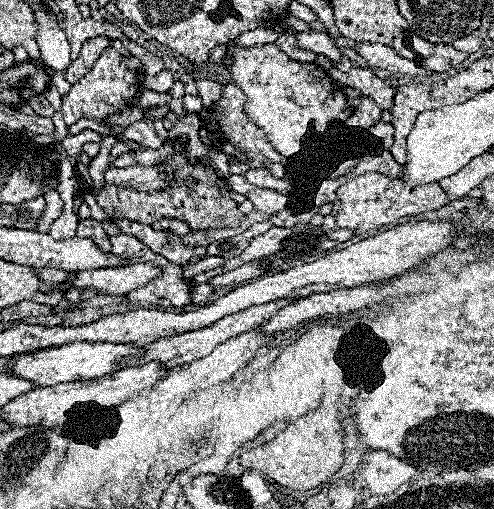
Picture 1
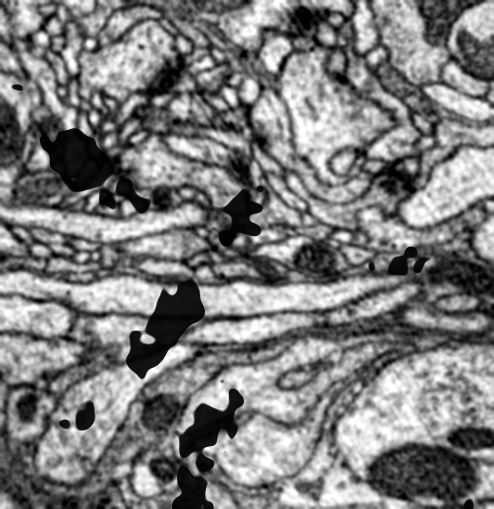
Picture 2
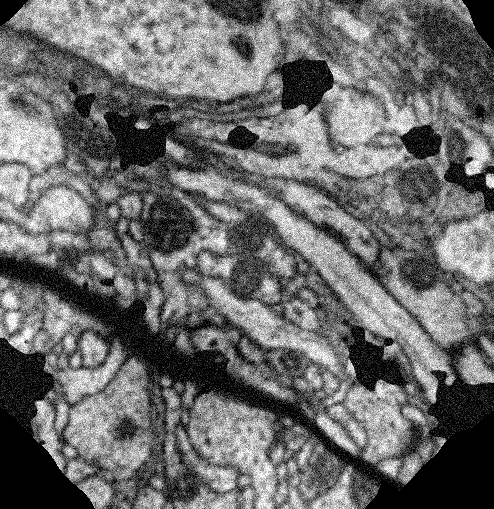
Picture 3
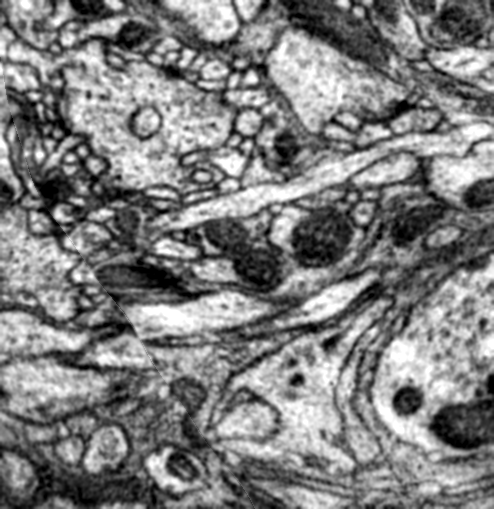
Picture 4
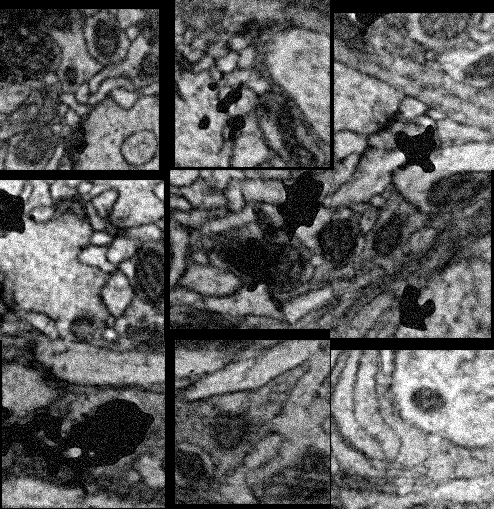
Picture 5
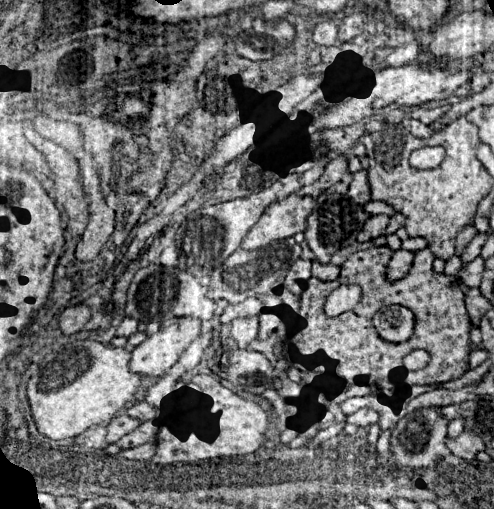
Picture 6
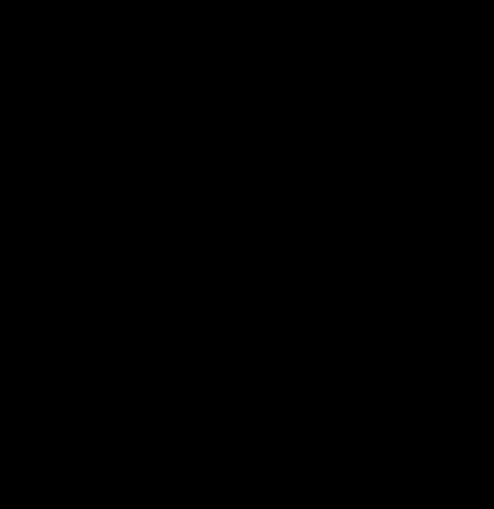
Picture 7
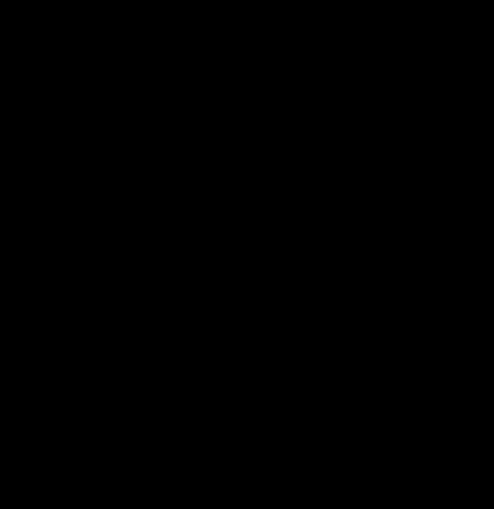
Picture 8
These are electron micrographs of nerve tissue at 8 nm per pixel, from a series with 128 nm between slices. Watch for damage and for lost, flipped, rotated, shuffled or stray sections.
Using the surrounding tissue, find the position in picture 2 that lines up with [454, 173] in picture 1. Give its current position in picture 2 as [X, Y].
[474, 207]

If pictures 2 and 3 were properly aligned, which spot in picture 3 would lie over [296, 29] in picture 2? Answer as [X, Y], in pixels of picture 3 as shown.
[91, 353]

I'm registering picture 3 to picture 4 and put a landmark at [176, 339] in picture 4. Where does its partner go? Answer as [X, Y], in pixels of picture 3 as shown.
[371, 234]

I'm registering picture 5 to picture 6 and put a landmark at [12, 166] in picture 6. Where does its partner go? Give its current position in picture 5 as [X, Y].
[426, 419]

